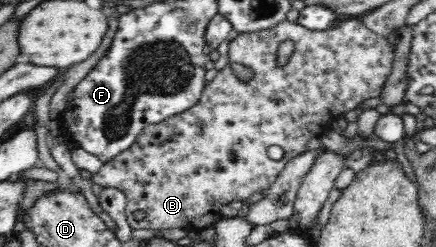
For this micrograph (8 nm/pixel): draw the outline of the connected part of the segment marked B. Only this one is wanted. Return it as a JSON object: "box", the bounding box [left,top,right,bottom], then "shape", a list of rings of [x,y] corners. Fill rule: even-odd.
{"box":[91,17,396,231],"shape":[[[343,17],[337,22],[336,26],[325,30],[307,30],[296,22],[290,22],[285,19],[278,22],[269,28],[258,30],[252,33],[240,33],[236,40],[233,40],[228,45],[228,58],[227,64],[217,71],[217,77],[211,82],[206,82],[203,87],[200,99],[195,106],[184,110],[183,112],[165,117],[165,120],[155,123],[153,125],[145,125],[142,132],[139,133],[137,140],[127,150],[119,153],[113,160],[107,161],[103,164],[100,170],[95,173],[91,181],[95,184],[99,184],[104,188],[115,188],[126,196],[126,219],[130,224],[132,230],[139,230],[141,228],[147,228],[147,230],[171,230],[171,228],[182,228],[186,231],[192,230],[207,230],[208,226],[215,227],[217,220],[220,219],[219,210],[225,204],[229,202],[244,202],[247,198],[255,194],[265,194],[271,189],[275,180],[279,178],[281,170],[287,166],[289,160],[293,160],[295,156],[299,154],[305,154],[307,150],[307,143],[313,138],[318,138],[322,133],[325,133],[329,128],[328,125],[337,120],[339,116],[355,110],[357,107],[361,107],[365,100],[369,98],[377,98],[381,96],[383,92],[383,86],[389,78],[390,72],[393,70],[393,62],[396,54],[396,44],[391,44],[387,37],[383,37],[373,32],[365,23],[356,18]],[[291,40],[295,43],[295,52],[291,56],[291,59],[285,66],[277,66],[277,51],[279,45],[286,41]],[[231,64],[244,64],[249,66],[254,72],[253,78],[248,83],[240,82],[233,71],[231,70]],[[270,146],[280,146],[284,150],[284,155],[280,160],[273,160],[269,157],[267,150]],[[135,210],[144,210],[146,217],[142,221],[137,221],[133,217]]]}

